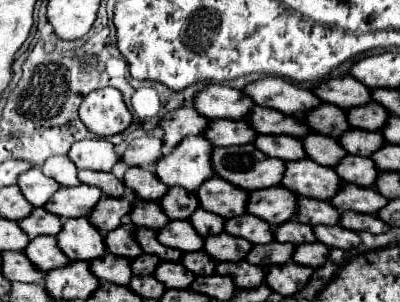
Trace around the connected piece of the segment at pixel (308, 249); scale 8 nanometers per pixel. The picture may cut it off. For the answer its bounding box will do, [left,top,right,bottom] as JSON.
[294,242,330,268]

